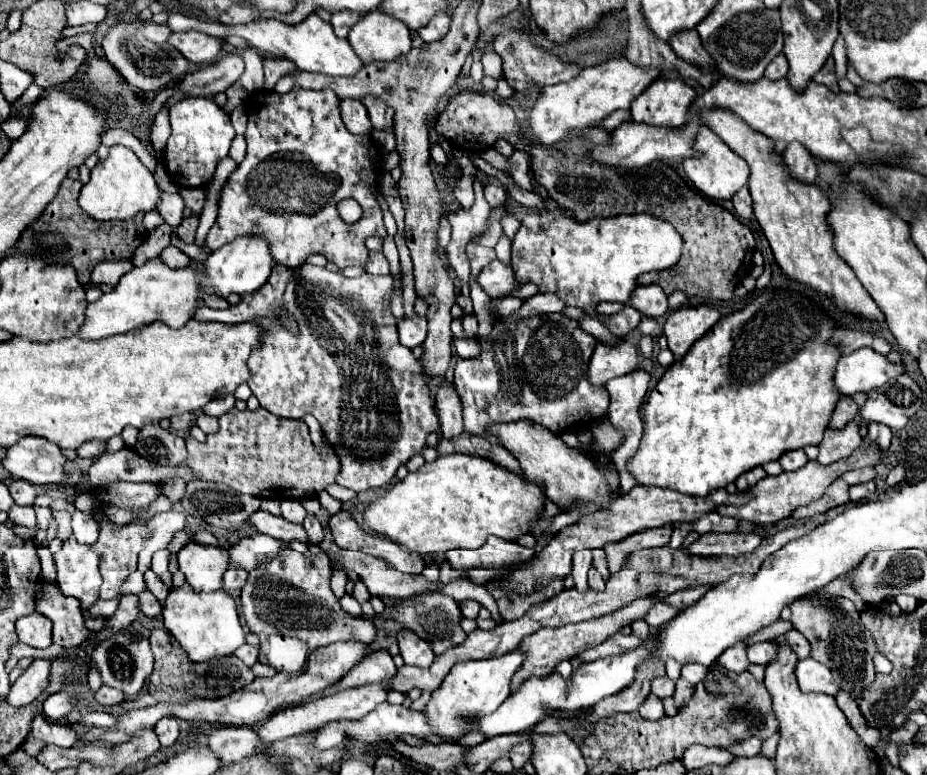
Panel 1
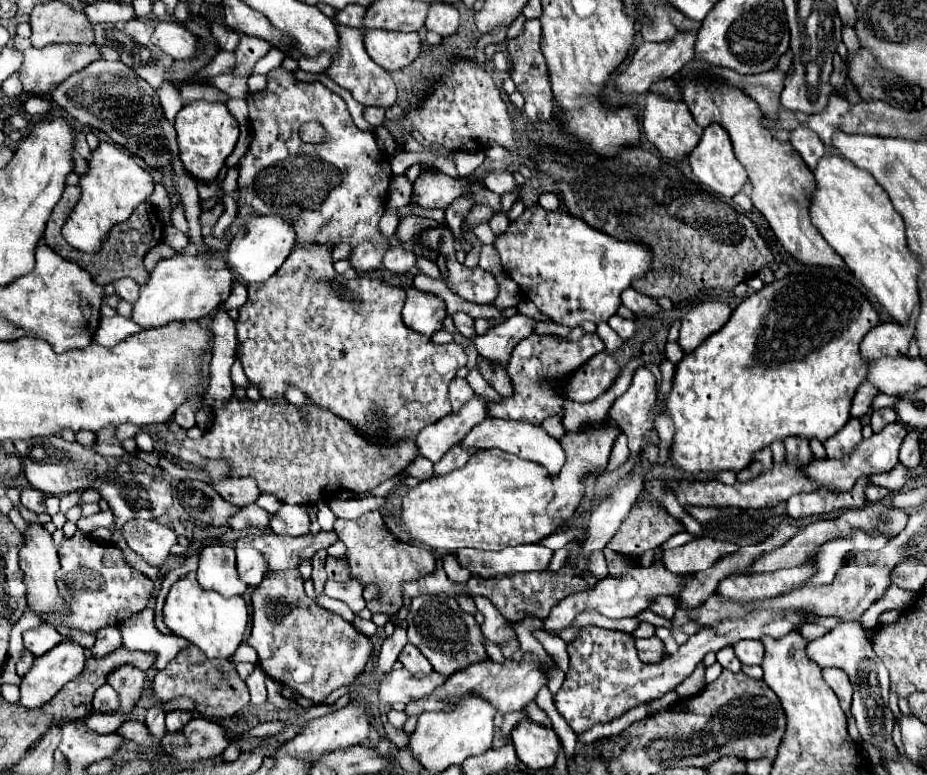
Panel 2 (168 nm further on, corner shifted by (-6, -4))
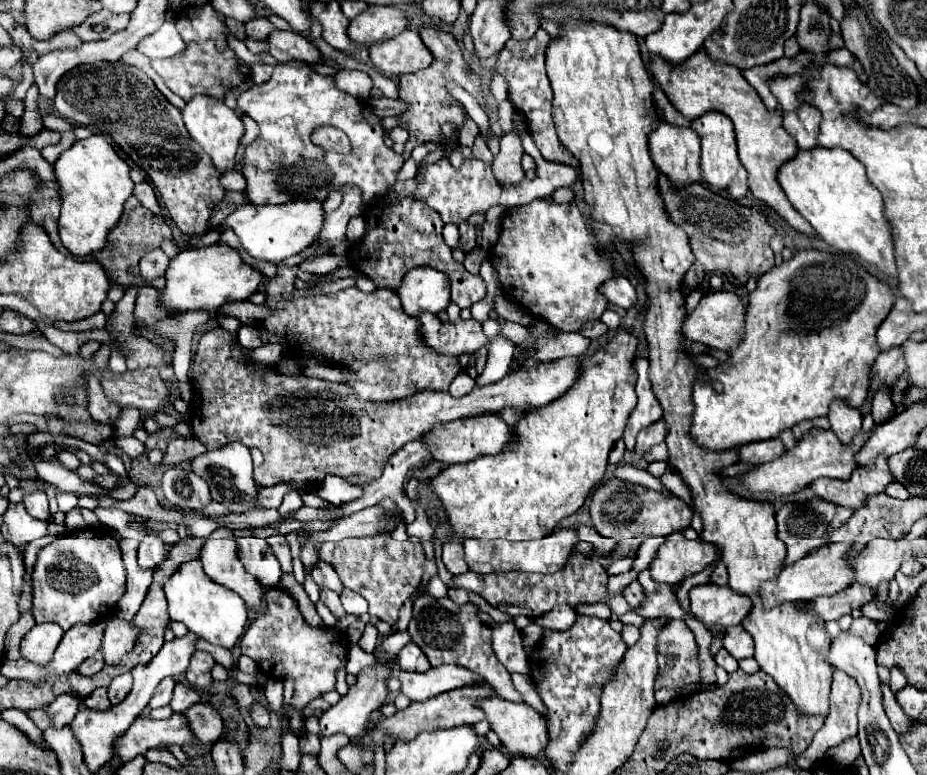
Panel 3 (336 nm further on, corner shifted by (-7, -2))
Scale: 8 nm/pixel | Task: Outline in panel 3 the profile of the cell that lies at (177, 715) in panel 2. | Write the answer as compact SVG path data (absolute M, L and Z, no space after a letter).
M178 682L176 688L174 688L174 696L172 696L170 708L172 708L176 714L182 714L182 712L186 712L192 704L196 704L198 700L200 700L200 696L198 696L198 692L196 692L194 688Z

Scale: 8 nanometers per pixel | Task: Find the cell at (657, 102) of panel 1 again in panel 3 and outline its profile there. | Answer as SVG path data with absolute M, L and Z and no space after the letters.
M660 122L648 136L650 154L658 170L662 170L674 184L702 180L700 174L700 136L690 126L672 126Z

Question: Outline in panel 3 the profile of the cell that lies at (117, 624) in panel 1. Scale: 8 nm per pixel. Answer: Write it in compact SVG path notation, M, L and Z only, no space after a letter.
M98 650L94 656L90 656L88 660L84 660L84 662L80 664L78 672L84 674L84 676L92 676L92 674L100 672L102 668L104 668L104 654L102 654L102 650Z

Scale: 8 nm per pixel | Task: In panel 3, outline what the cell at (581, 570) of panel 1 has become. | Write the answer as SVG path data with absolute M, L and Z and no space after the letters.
M658 420L656 424L644 428L644 430L638 434L638 438L636 438L636 454L638 454L640 458L644 458L644 454L646 454L652 446L664 442L664 434L666 434L666 424L664 424L664 420Z

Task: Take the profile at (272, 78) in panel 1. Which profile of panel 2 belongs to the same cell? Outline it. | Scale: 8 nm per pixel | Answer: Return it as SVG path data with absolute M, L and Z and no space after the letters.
M321 52L317 56L306 57L302 56L298 59L298 67L303 72L313 72L313 74L321 74L331 66L331 54Z

